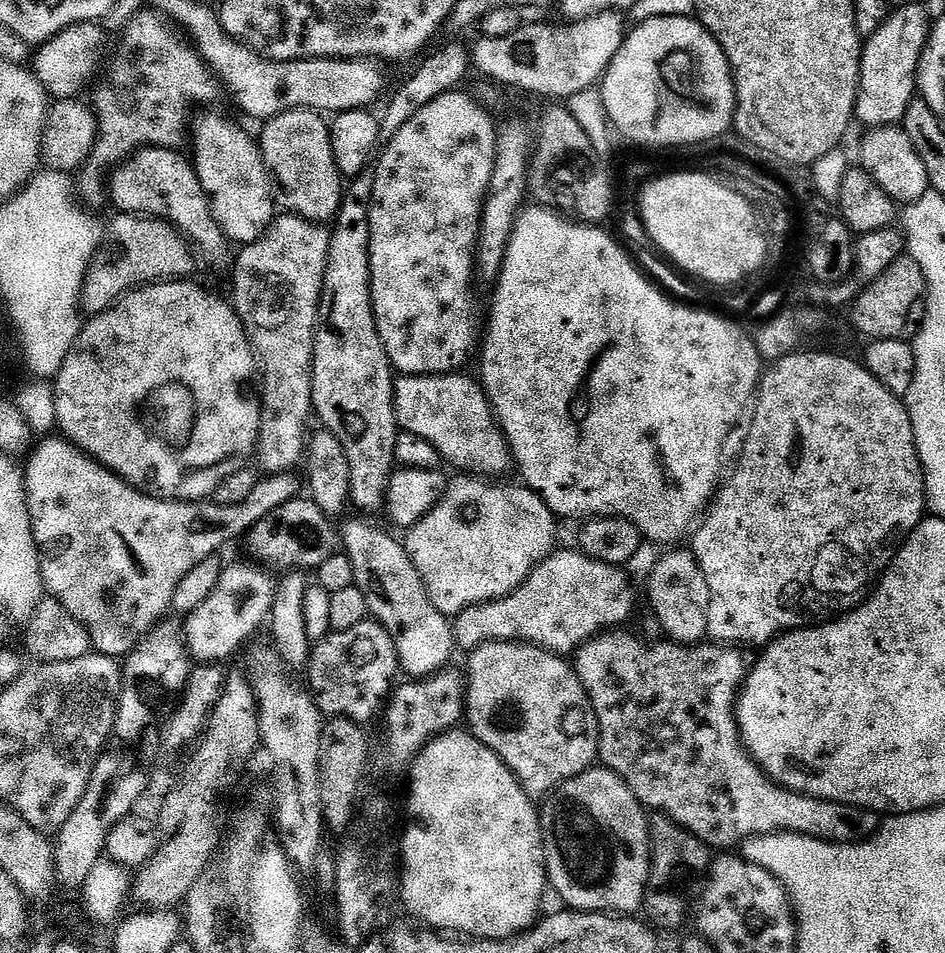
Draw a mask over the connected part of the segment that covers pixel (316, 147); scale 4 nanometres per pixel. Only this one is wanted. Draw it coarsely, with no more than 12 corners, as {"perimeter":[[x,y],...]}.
{"perimeter":[[273,116],[258,143],[275,203],[335,221],[346,184],[329,121]]}

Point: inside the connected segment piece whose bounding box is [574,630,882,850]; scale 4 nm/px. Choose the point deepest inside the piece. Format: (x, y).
(667, 714)

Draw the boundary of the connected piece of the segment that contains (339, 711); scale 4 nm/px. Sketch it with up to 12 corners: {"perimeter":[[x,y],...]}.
{"perimeter":[[369,618],[312,649],[310,695],[364,726],[393,691],[396,647]]}

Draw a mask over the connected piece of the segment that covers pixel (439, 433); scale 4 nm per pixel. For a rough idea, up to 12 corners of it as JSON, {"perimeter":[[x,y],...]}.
{"perimeter":[[401,375],[396,423],[457,473],[500,476],[512,450],[483,387]]}

